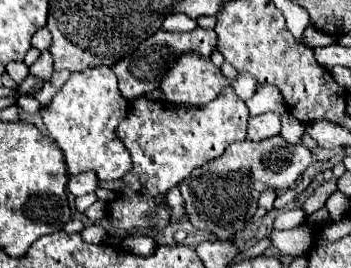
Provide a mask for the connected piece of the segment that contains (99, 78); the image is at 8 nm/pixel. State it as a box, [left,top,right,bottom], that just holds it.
[40,65,132,181]

